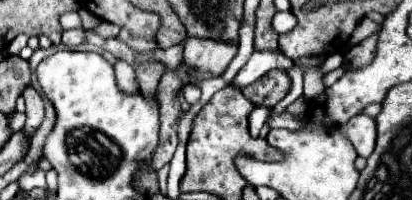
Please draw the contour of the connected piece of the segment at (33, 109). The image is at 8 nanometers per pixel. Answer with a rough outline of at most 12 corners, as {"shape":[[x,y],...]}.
{"shape":[[27,87],[27,123],[23,131],[31,135],[43,121],[43,97]]}

